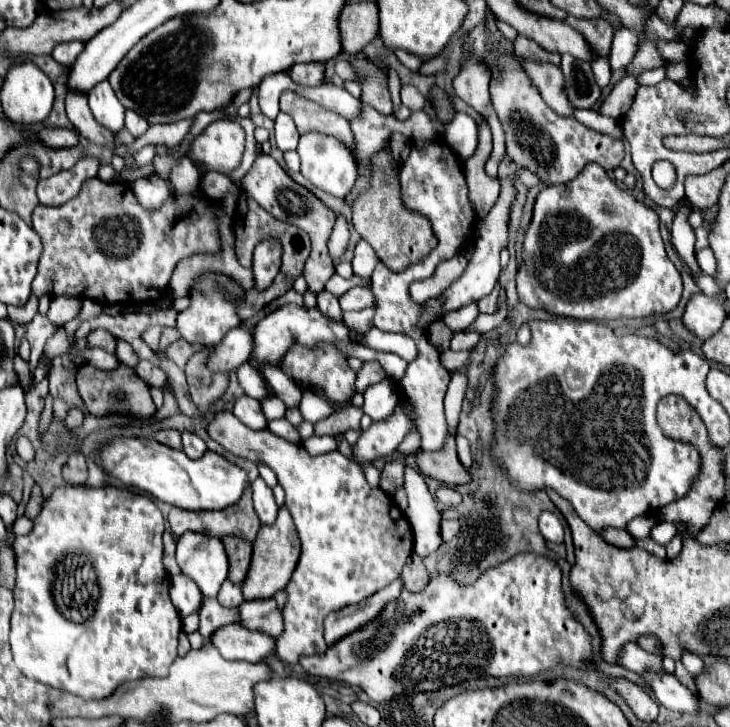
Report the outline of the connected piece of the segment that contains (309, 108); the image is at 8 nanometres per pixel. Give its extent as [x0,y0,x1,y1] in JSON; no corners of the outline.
[280,91,360,167]

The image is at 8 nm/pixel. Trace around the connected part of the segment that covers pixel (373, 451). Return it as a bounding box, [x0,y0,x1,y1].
[354,405,410,461]

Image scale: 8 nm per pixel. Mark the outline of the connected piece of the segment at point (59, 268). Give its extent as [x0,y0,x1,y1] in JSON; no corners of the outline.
[32,177,220,305]

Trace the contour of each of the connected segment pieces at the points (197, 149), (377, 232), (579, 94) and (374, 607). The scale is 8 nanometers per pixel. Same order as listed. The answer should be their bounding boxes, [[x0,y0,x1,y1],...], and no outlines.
[[192,121,244,173],[352,145,438,273],[560,55,600,109],[324,579,404,645]]

